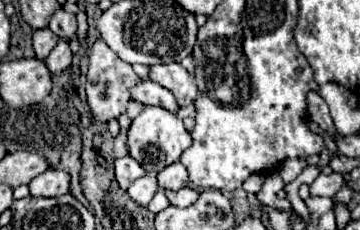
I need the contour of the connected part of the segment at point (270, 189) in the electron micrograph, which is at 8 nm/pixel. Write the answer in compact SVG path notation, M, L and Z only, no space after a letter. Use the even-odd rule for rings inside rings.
M271 173L271 175L263 181L263 185L261 185L261 189L255 193L255 197L257 197L261 203L271 205L271 207L277 207L277 209L291 209L291 203L289 203L287 199L279 199L279 197L277 197L277 191L279 191L279 189L283 189L283 179L279 177L279 173Z

